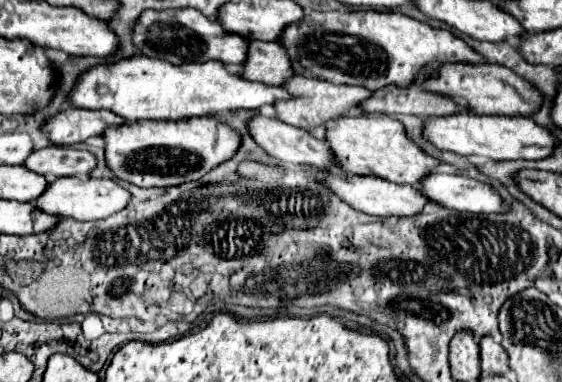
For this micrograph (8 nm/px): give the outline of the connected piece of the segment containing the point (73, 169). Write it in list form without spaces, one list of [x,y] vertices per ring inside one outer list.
[[[48,146],[30,154],[24,162],[28,170],[36,174],[58,178],[58,176],[80,176],[90,174],[96,168],[96,156],[88,150],[76,150],[68,146]]]

